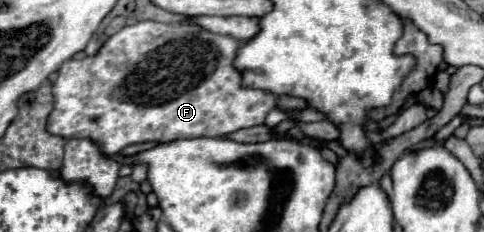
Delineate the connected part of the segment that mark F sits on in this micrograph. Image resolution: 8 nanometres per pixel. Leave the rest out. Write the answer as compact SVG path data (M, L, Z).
M197 16L185 18L185 22L193 22L195 26L183 22L135 22L121 28L117 34L109 36L95 56L85 56L79 60L73 58L65 62L53 84L53 112L49 114L47 132L57 134L61 138L89 138L97 144L97 148L103 154L113 156L121 152L125 146L141 142L171 142L177 138L227 136L235 130L263 124L265 116L275 106L289 110L303 110L307 106L299 98L279 96L277 102L277 98L269 92L241 86L241 74L233 68L233 58L239 48L239 42L247 42L259 32L257 18Z

